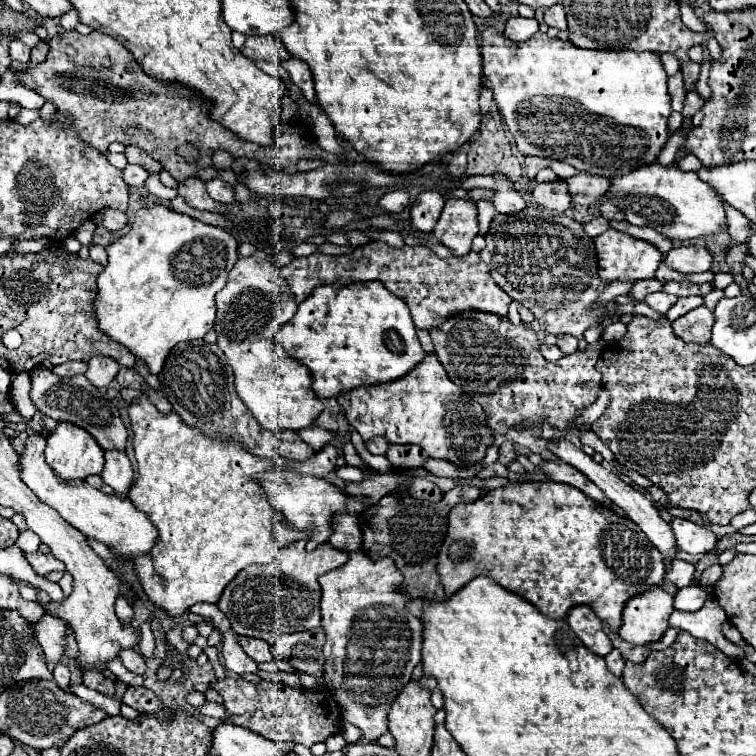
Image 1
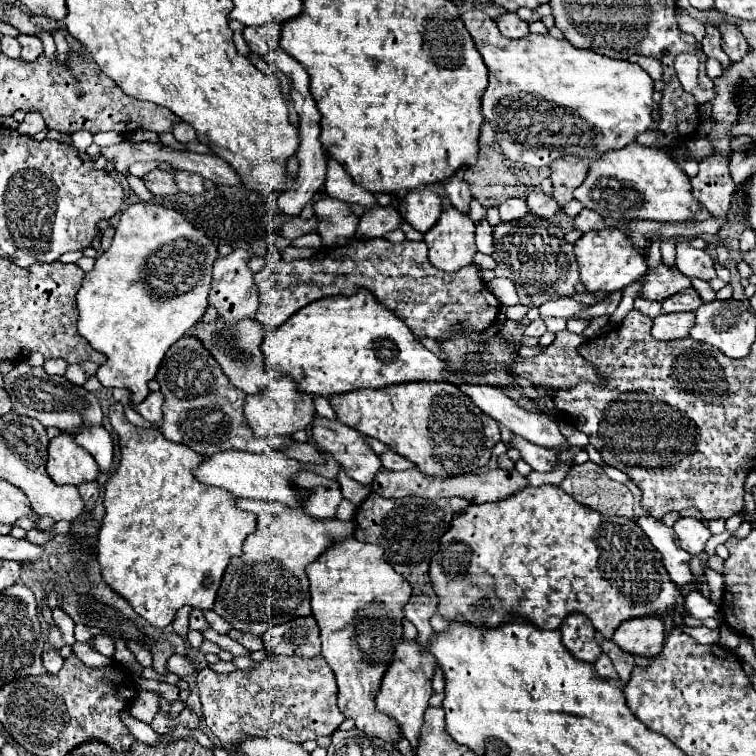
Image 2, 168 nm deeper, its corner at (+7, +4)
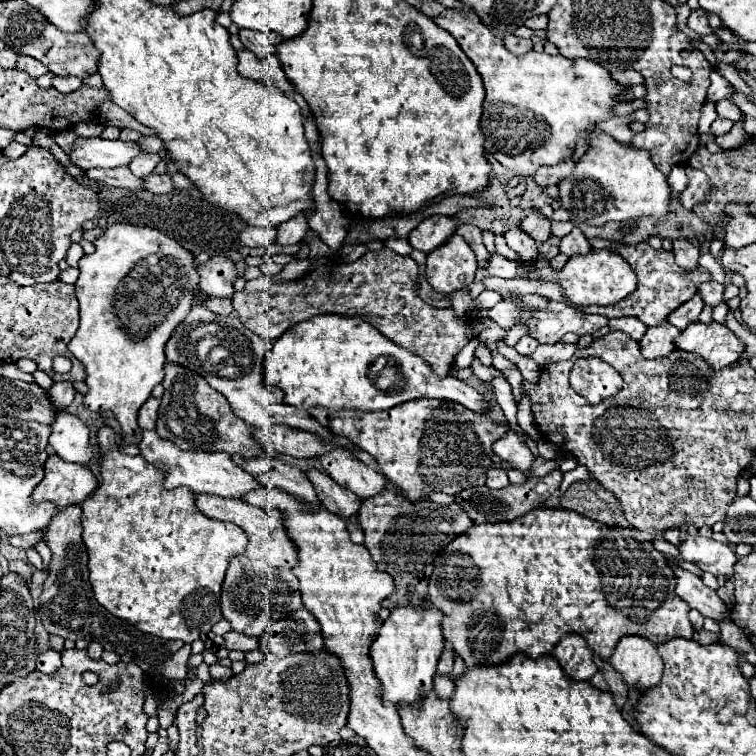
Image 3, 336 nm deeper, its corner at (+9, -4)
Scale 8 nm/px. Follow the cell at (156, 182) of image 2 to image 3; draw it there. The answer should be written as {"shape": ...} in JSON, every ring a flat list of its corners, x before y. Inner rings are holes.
{"shape":[[125,167,125,169,91,168,85,171,85,175,87,175,89,179,103,181,103,183,107,183,107,185,123,187,123,189,129,189,129,191,145,189,145,181,139,179,139,177,135,177,127,167]]}

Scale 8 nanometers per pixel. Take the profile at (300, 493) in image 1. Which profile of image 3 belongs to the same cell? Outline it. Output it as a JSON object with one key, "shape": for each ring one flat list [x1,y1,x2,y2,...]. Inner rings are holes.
{"shape":[[155,430,142,431,142,440,139,443,141,455,167,471,165,487,189,487,193,493,209,493,209,495,219,495,225,499,241,499,249,491,255,491,261,487,259,479,253,477,251,473,243,471,227,453,185,453,177,449,177,445,169,445,165,439,161,439]]}

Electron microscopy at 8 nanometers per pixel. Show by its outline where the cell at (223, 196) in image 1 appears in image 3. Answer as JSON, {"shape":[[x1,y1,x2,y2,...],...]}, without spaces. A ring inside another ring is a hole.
{"shape":[[151,173,147,179,145,179,145,189,149,189,151,193,169,193,173,191,173,181,171,181,171,175,165,173,165,175,155,175]]}

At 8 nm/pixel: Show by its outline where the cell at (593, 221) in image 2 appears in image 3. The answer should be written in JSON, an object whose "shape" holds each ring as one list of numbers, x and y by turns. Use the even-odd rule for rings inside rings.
{"shape":[[575,227,569,235,563,237,559,249,561,249,565,255,569,255,569,257,571,257,571,255,585,255,585,253,591,251,591,243,589,243,589,239,583,235,583,231]]}

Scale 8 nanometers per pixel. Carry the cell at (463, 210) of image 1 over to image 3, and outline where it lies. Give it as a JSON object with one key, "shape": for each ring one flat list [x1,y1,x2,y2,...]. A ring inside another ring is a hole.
{"shape":[[451,235,427,255,425,279,439,293,451,293,467,287,475,279,477,259,461,235]]}

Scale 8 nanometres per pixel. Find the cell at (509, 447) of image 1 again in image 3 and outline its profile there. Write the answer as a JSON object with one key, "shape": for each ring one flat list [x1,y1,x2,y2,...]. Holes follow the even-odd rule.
{"shape":[[489,469,489,471,487,471,487,485,493,487,493,489,507,487,507,485,509,485,507,471,505,471,505,469]]}

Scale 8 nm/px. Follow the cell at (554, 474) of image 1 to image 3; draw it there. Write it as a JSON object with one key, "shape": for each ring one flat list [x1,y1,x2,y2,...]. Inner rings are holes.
{"shape":[[507,431,505,437,501,437,499,441,493,443,493,453,521,473,529,473,529,469,535,461,531,449,513,431]]}

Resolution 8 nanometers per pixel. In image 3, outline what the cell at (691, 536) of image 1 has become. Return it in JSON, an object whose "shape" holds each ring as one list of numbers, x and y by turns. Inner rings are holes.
{"shape":[[685,535,685,541,679,543,681,559,697,563,703,571,713,575,731,577,733,565,737,561,735,551,727,543,719,543,715,539,707,539,703,535]]}

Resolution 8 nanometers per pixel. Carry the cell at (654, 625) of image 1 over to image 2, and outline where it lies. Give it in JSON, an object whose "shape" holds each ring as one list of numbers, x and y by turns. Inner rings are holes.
{"shape":[[639,617,629,619,613,635,613,643,625,653,655,657,661,653,663,645,663,621,659,617]]}

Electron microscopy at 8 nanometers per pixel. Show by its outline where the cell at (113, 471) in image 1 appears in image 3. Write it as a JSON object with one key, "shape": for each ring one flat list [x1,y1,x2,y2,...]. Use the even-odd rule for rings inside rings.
{"shape":[[59,411,57,421,51,425,49,445,69,463,89,465,93,457,89,427,75,415]]}

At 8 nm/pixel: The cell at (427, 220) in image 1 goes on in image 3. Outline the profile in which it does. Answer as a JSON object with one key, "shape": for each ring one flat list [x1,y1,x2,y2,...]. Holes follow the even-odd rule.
{"shape":[[431,215,425,217,411,233,409,243,413,249,419,249,423,253,429,253,435,249,435,245,441,245,441,241,449,239,449,233,455,233,457,225,447,215]]}

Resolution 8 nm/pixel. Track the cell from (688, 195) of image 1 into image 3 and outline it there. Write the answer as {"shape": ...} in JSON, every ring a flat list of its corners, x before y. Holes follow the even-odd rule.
{"shape":[[605,133,589,139,587,153,579,159,573,177,561,181,559,193,563,207,567,211,575,211,579,221,591,225,629,221,637,217,667,219,671,201,667,177,651,163,649,153,645,153,645,149,621,145]]}

